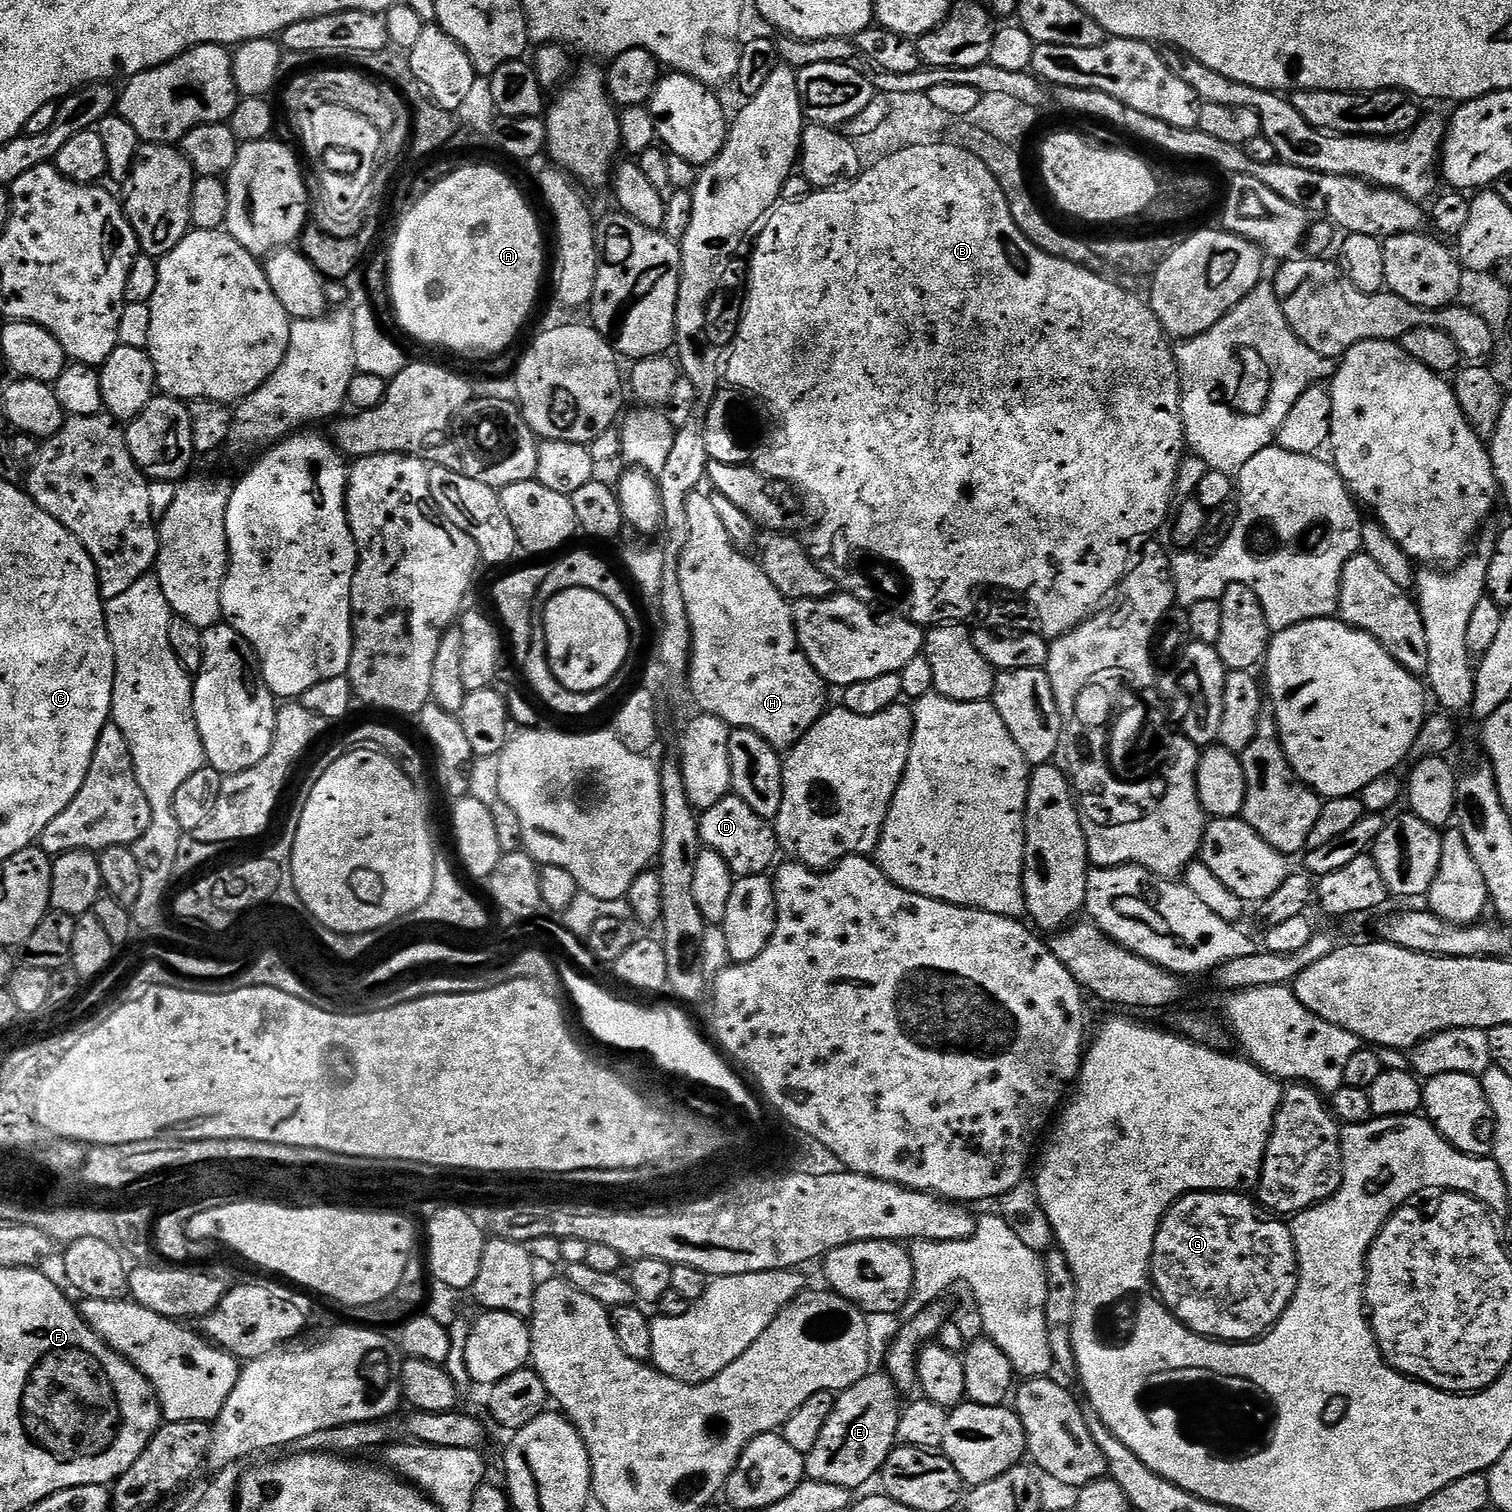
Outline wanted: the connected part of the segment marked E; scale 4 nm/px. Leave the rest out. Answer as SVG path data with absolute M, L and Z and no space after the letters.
M872 1370L863 1376L854 1386L835 1397L830 1418L826 1418L826 1426L822 1426L822 1434L818 1434L818 1442L814 1442L814 1450L810 1450L804 1458L804 1471L807 1479L818 1482L830 1482L834 1486L842 1486L849 1490L857 1490L863 1484L877 1479L880 1467L886 1462L893 1448L897 1447L896 1431L900 1421L901 1409L896 1408L898 1393L894 1382L883 1371Z

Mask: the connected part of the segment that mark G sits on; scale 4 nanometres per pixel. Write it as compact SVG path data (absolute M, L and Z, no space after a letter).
M1189 1192L1187 1196L1180 1197L1171 1208L1168 1209L1168 1212L1164 1215L1164 1221L1160 1223L1160 1229L1158 1234L1154 1238L1154 1246L1152 1247L1152 1259L1151 1259L1151 1281L1154 1285L1155 1291L1158 1293L1160 1300L1163 1301L1163 1304L1168 1307L1172 1312L1180 1312L1180 1316L1184 1316L1185 1320L1188 1320L1187 1324L1196 1324L1196 1328L1200 1328L1200 1332L1220 1332L1220 1336L1252 1336L1252 1332L1261 1333L1271 1329L1276 1325L1280 1320L1280 1315L1286 1310L1288 1303L1294 1298L1296 1293L1296 1277L1298 1275L1298 1269L1296 1266L1296 1247L1292 1241L1292 1230L1291 1227L1283 1219L1280 1218L1270 1218L1272 1220L1263 1220L1262 1217L1256 1213L1257 1205L1247 1200L1246 1197L1240 1196L1244 1194L1237 1194L1236 1192Z

